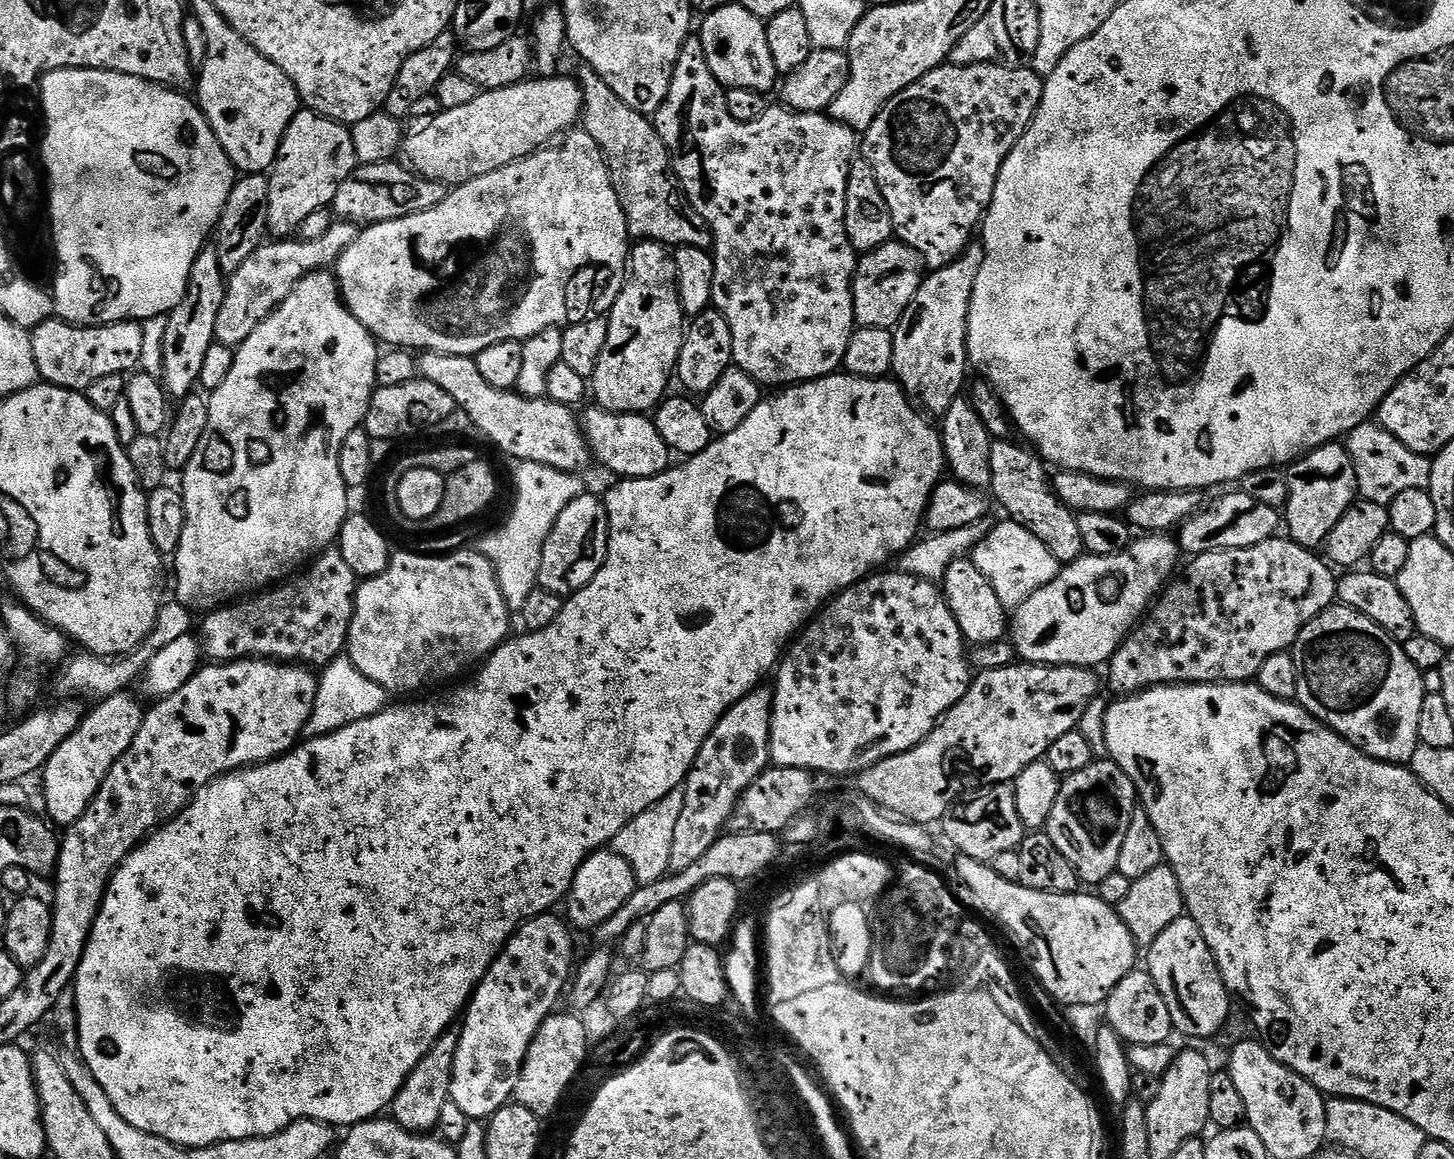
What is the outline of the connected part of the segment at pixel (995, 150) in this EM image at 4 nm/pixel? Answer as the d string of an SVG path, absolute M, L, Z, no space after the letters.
M945 62L926 73L917 84L890 98L863 133L862 156L874 170L874 178L878 178L882 198L890 210L895 239L917 252L925 269L935 270L957 260L973 239L972 231L981 227L992 204L998 174L1036 116L1044 81L1045 77L1031 67L958 66Z

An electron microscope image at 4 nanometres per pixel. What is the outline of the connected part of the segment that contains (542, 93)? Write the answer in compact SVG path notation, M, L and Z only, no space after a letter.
M557 74L555 76L549 76L547 78L529 78L524 80L520 84L515 84L514 86L506 86L502 90L490 90L489 92L481 91L478 98L474 98L474 102L469 102L466 106L457 106L455 110L443 110L438 113L438 115L431 120L427 121L423 125L424 128L421 132L416 132L407 137L402 145L403 155L408 155L408 160L406 159L407 167L411 168L413 172L425 176L427 180L438 180L441 184L445 186L455 186L457 184L465 184L470 182L474 178L482 178L482 174L490 174L494 170L498 170L502 166L507 164L512 164L516 160L521 160L527 156L532 155L534 152L540 151L541 148L551 145L552 140L556 135L561 132L561 134L567 133L569 129L573 127L572 124L581 119L582 113L584 111L584 99L582 98L582 90L580 89L579 83L575 79L567 80L563 74Z

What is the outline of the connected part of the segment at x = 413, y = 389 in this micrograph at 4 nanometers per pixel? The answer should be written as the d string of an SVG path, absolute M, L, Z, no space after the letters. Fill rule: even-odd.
M423 378L407 380L398 386L377 387L372 394L368 413L364 416L363 429L372 439L388 439L399 442L403 436L424 432L427 428L439 429L442 418L448 417L457 408L454 398Z

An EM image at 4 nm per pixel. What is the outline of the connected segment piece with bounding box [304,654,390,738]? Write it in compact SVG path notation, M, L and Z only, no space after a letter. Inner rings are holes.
M342 654L337 660L323 665L316 682L314 710L310 714L308 724L304 727L304 736L325 736L334 730L342 730L342 726L350 726L350 722L358 722L362 718L370 718L383 708L389 707L390 696L378 682L370 682L358 666ZM324 672L324 673L323 673Z

